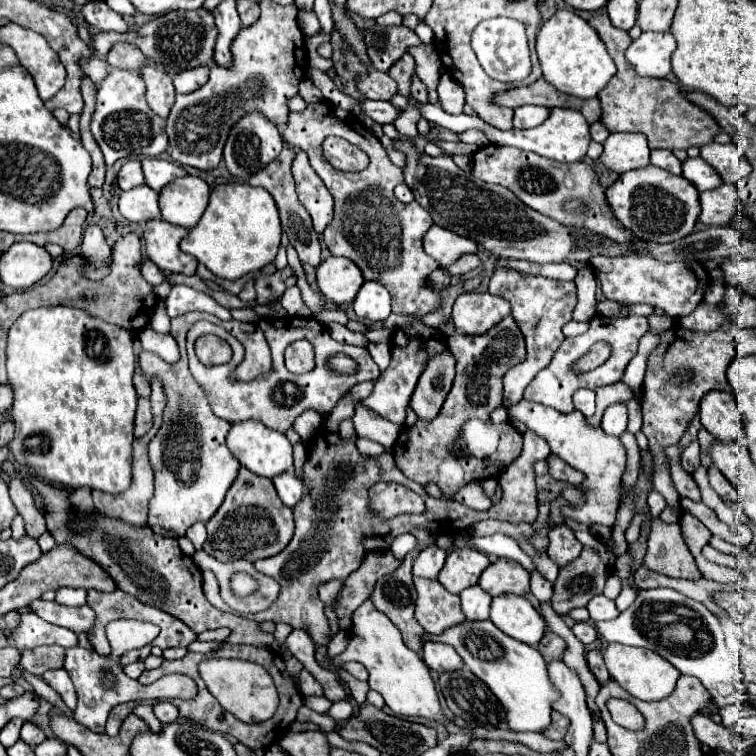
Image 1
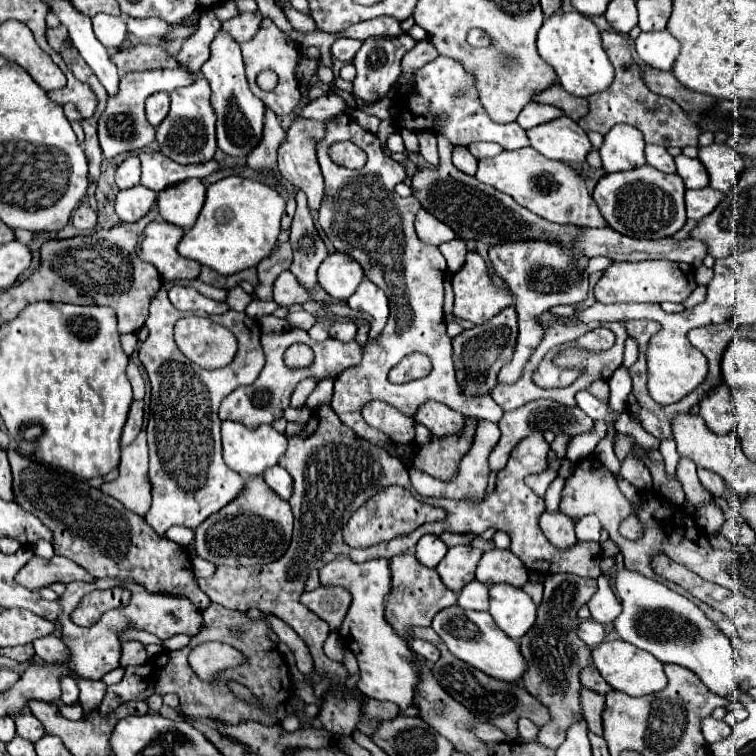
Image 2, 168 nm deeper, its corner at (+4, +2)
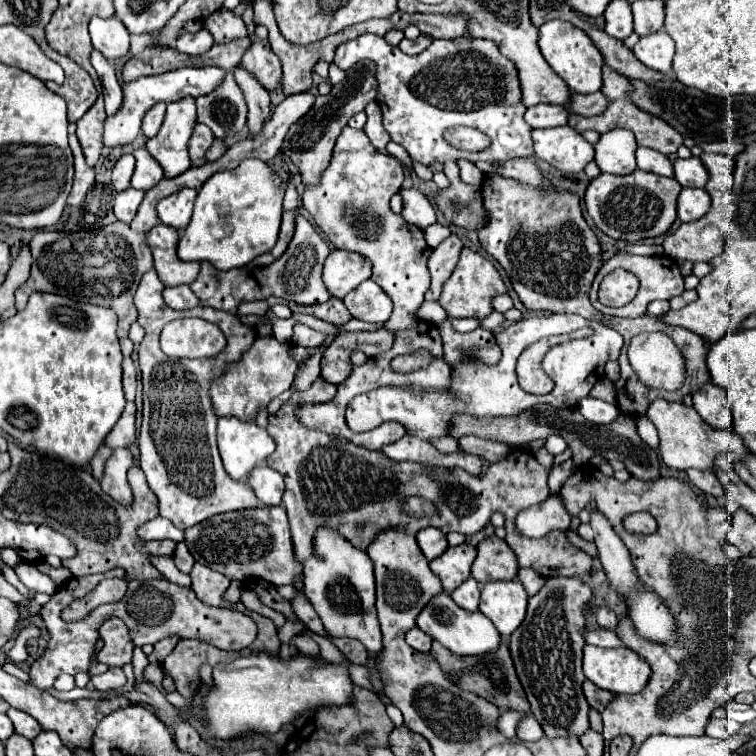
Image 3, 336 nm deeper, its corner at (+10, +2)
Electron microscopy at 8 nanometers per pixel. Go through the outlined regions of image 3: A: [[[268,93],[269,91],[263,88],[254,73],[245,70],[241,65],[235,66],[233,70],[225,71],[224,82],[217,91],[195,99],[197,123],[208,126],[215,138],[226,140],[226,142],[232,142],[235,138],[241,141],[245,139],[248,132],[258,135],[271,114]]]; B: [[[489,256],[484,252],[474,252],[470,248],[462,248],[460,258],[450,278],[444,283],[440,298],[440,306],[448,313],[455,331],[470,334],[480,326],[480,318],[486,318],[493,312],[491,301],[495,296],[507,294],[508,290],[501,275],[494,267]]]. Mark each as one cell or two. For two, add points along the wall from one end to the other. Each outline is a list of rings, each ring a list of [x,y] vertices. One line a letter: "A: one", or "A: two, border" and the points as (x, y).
A: two, border (233, 70), (234, 82), (241, 89), (246, 106), (246, 128), (248, 131)
B: two, border (450, 318), (476, 317), (478, 319)

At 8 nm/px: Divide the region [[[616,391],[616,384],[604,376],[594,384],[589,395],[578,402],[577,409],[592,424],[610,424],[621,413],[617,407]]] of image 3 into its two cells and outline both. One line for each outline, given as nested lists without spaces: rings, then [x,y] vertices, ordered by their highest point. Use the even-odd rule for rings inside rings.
[[[604,376],[598,383],[594,384],[589,396],[591,398],[600,399],[606,403],[617,405],[616,391],[616,384]]]
[[[589,395],[578,402],[577,409],[588,422],[596,425],[610,424],[621,413],[617,405],[591,398]]]

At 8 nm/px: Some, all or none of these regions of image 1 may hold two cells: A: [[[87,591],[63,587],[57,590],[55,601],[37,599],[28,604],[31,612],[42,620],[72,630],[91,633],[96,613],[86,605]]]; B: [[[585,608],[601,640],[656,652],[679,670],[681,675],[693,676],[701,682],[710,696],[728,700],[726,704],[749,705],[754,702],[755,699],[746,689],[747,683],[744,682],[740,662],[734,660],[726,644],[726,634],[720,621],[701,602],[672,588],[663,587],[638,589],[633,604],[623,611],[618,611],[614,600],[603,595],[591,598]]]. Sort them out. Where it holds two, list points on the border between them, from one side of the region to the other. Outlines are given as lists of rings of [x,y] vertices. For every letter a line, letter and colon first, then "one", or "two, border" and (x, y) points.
A: two, border (54, 601), (67, 605), (85, 604)
B: two, border (621, 611), (612, 619), (600, 619), (594, 622)

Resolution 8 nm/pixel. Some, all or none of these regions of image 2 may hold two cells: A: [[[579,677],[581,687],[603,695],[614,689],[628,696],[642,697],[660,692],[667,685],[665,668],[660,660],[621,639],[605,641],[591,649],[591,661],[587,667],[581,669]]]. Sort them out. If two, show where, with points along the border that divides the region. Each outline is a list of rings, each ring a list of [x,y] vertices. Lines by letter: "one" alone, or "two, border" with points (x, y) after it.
A: two, border (590, 662), (601, 677), (613, 688)

